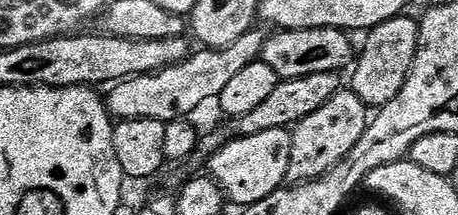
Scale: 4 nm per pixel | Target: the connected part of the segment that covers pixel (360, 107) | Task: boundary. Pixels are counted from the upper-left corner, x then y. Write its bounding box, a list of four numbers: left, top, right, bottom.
[287,89,369,184]

